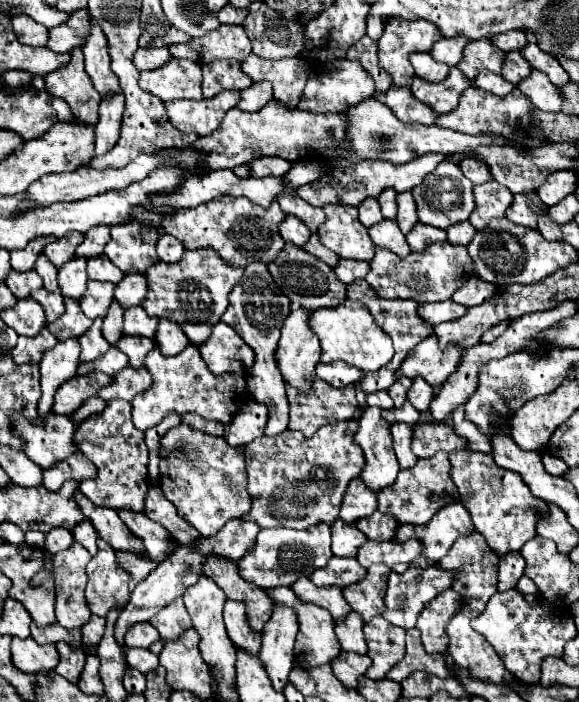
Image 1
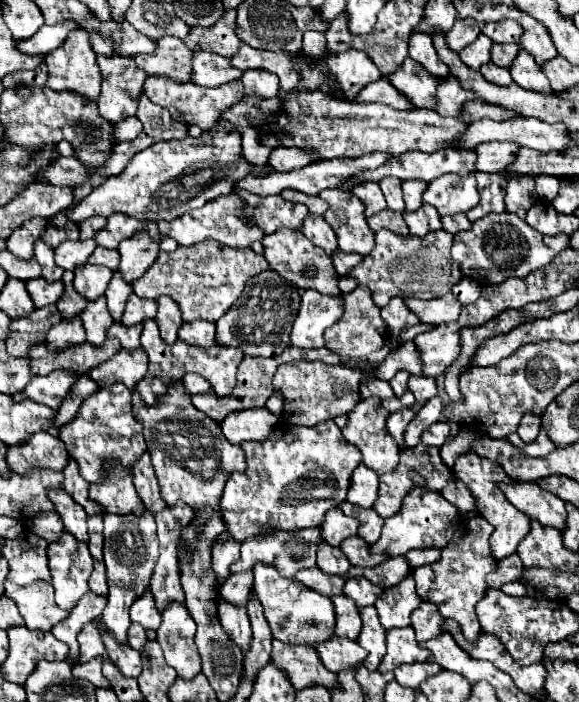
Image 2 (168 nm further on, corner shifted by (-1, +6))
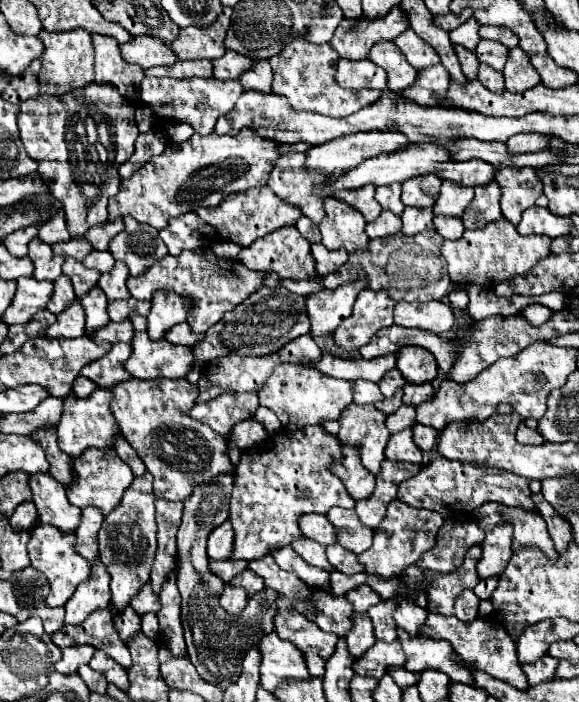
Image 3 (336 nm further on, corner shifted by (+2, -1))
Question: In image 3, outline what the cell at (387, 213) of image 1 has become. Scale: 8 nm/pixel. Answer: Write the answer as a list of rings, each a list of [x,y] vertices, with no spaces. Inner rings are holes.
[[[393,183],[393,185],[387,185],[387,187],[377,187],[375,199],[379,201],[379,205],[383,209],[389,209],[397,215],[401,215],[403,209],[405,209],[405,205],[401,203],[401,185],[399,183]]]

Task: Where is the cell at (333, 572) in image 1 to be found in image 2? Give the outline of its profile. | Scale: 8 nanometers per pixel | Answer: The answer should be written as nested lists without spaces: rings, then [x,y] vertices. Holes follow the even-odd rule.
[[[324,542],[324,544],[320,544],[320,548],[318,548],[318,568],[320,568],[324,574],[346,578],[346,574],[348,574],[348,570],[352,568],[352,564],[348,562],[348,558],[342,554],[340,548],[330,548],[330,546]]]

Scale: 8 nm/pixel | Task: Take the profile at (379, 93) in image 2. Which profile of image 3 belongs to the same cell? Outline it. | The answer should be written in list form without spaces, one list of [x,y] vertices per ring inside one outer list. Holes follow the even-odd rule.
[[[297,35],[279,55],[273,55],[269,59],[275,79],[273,79],[273,93],[287,97],[293,109],[297,111],[315,111],[327,117],[349,117],[351,113],[375,103],[383,91],[375,89],[363,89],[363,91],[351,91],[343,89],[335,81],[335,61],[339,55],[335,55],[333,47],[329,43],[315,45],[305,35]]]

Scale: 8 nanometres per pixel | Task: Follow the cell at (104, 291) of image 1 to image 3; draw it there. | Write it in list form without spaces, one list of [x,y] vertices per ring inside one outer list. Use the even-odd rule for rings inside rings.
[[[71,257],[65,259],[65,263],[63,263],[63,273],[71,279],[77,297],[85,295],[91,287],[95,287],[95,285],[97,285],[97,279],[99,279],[99,275],[101,275],[99,271],[87,269],[83,263],[79,263],[79,261],[71,259]]]

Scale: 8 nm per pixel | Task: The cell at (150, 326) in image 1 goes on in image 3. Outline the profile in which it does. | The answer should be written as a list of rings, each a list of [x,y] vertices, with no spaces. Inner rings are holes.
[[[127,299],[127,301],[109,301],[107,305],[107,313],[109,313],[109,319],[111,321],[123,321],[129,317],[131,311],[137,311],[141,315],[147,315],[149,313],[149,307],[151,303],[147,301],[137,301],[137,299]]]

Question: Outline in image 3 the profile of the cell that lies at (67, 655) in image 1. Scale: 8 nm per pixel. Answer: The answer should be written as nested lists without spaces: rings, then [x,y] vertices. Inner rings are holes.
[[[95,559],[91,567],[91,577],[83,581],[73,597],[67,601],[65,609],[65,623],[67,625],[79,625],[87,615],[99,607],[109,607],[111,591],[109,591],[109,575],[107,569],[99,559]]]

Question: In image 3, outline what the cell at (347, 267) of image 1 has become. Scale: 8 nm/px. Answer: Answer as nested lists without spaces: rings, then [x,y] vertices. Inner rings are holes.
[[[321,243],[311,245],[311,255],[315,259],[315,271],[319,277],[329,275],[331,271],[335,271],[335,267],[341,267],[343,261],[347,261],[347,251],[343,251],[343,249],[329,251]]]

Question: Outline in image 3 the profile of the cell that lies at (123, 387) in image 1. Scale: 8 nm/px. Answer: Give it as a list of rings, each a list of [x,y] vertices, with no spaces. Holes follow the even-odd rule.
[[[115,343],[105,357],[83,367],[79,375],[91,379],[99,387],[113,387],[115,383],[127,379],[127,371],[123,371],[123,363],[129,359],[129,355],[131,355],[131,347],[127,343]]]

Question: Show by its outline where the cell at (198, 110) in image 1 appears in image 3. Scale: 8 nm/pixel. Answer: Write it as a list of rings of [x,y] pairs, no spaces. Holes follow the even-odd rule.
[[[145,77],[141,83],[141,95],[139,101],[143,107],[149,107],[157,119],[171,119],[189,123],[199,135],[209,135],[217,123],[219,117],[227,115],[239,95],[243,93],[243,87],[235,79],[219,81],[219,79],[173,79],[173,77]]]

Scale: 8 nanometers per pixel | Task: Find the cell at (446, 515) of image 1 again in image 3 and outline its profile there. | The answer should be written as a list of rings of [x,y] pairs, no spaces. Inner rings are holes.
[[[395,499],[387,507],[385,519],[375,529],[371,549],[357,555],[357,559],[365,567],[367,575],[375,575],[375,577],[381,577],[381,579],[397,577],[399,571],[403,571],[405,567],[417,563],[421,553],[429,551],[435,545],[435,535],[437,535],[437,529],[441,525],[443,525],[443,517],[439,513],[413,509],[413,507],[407,507],[403,501]]]

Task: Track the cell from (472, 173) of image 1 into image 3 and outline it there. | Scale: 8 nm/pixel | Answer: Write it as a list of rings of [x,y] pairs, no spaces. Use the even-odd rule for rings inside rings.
[[[519,133],[513,135],[507,141],[507,147],[511,147],[511,151],[539,151],[543,147],[547,147],[551,141],[549,135],[537,135],[537,133]]]

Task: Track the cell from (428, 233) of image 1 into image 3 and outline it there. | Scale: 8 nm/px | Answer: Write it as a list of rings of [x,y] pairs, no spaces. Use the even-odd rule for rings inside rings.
[[[405,207],[403,215],[403,233],[417,235],[425,229],[433,229],[433,209],[431,207]]]

